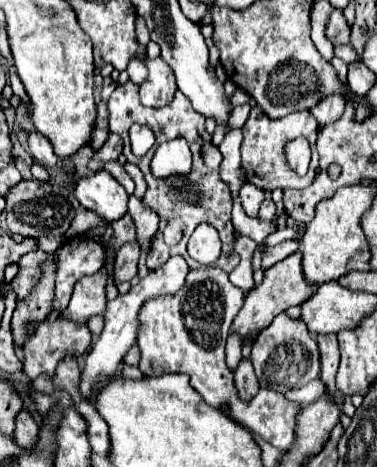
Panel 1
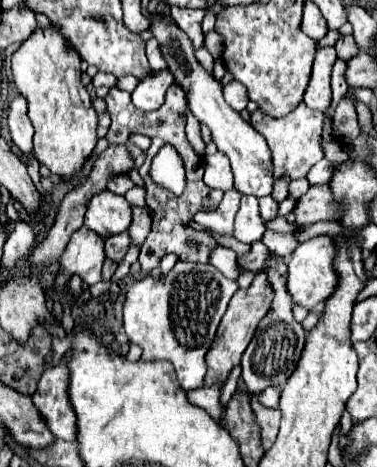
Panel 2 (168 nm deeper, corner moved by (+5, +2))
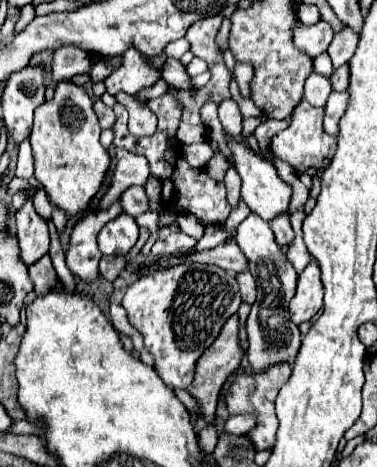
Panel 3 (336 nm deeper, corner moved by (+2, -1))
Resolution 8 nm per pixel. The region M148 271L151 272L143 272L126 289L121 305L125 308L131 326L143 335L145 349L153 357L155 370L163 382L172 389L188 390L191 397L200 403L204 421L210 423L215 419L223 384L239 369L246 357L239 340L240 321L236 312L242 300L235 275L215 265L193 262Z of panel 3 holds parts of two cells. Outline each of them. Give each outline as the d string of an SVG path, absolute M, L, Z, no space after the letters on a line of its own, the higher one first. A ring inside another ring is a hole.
M184 262L148 271L151 272L143 272L126 289L121 305L131 326L143 335L145 349L153 357L155 370L163 382L172 389L188 390L195 377L197 360L217 339L225 321L238 312L242 302L240 288L234 273L228 273L215 265Z
M235 313L225 321L217 339L199 357L194 380L188 388L188 393L191 394L191 397L200 403L202 417L204 417L206 423L210 423L215 419L217 400L221 394L223 384L227 382L229 376L233 375L239 369L241 362L246 357L246 353L241 348L241 340L239 340L240 321L237 315Z

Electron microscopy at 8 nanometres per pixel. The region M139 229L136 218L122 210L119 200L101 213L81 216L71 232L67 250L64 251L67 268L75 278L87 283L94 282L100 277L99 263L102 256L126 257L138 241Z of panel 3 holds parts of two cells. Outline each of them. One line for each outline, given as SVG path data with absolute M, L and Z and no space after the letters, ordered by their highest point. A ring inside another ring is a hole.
M116 201L109 209L101 213L91 213L90 216L81 216L71 232L69 244L65 253L67 268L75 278L83 282L94 282L100 277L99 263L104 254L99 250L97 243L99 231L106 222L115 219L122 210L120 201Z
M125 211L120 212L115 219L101 227L97 239L99 250L105 256L126 257L138 241L139 229L136 218Z

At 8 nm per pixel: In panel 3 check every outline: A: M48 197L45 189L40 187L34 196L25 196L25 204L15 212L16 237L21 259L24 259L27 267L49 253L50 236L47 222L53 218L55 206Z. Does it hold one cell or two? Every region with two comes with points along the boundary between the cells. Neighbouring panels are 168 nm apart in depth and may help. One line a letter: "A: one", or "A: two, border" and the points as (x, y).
A: two, border (34, 196), (32, 198), (32, 207), (47, 221)

